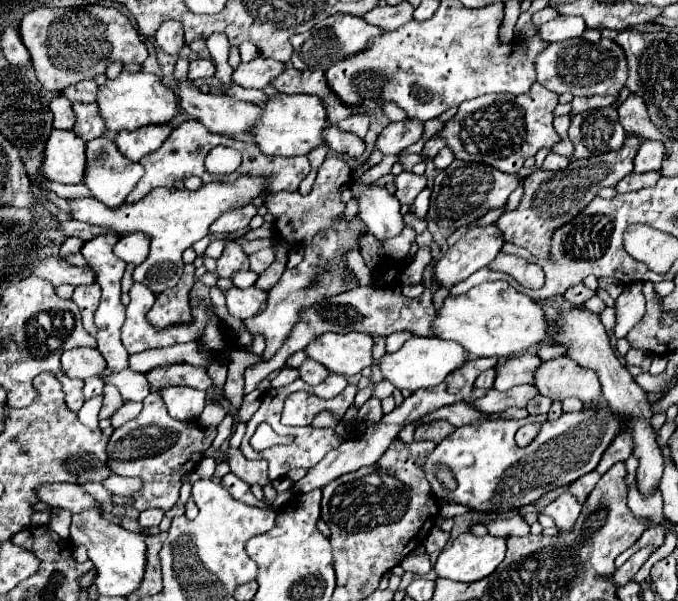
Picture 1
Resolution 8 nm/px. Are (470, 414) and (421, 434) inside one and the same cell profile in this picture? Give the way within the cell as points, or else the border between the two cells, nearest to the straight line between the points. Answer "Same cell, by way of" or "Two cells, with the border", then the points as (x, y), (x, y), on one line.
Two cells, with the border (417, 423), (429, 424), (438, 420), (443, 420), (448, 421), (449, 423), (451, 423), (451, 425), (454, 425), (456, 428)

